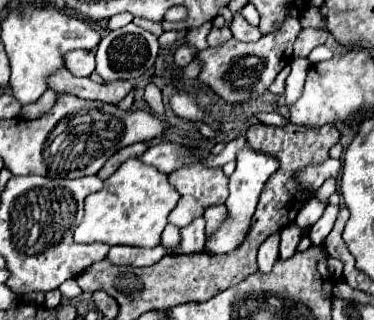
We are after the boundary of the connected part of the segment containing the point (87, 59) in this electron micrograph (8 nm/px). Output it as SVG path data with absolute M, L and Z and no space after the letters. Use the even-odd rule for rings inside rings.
M74 50L66 54L66 68L76 76L90 76L96 70L96 60L92 50Z

